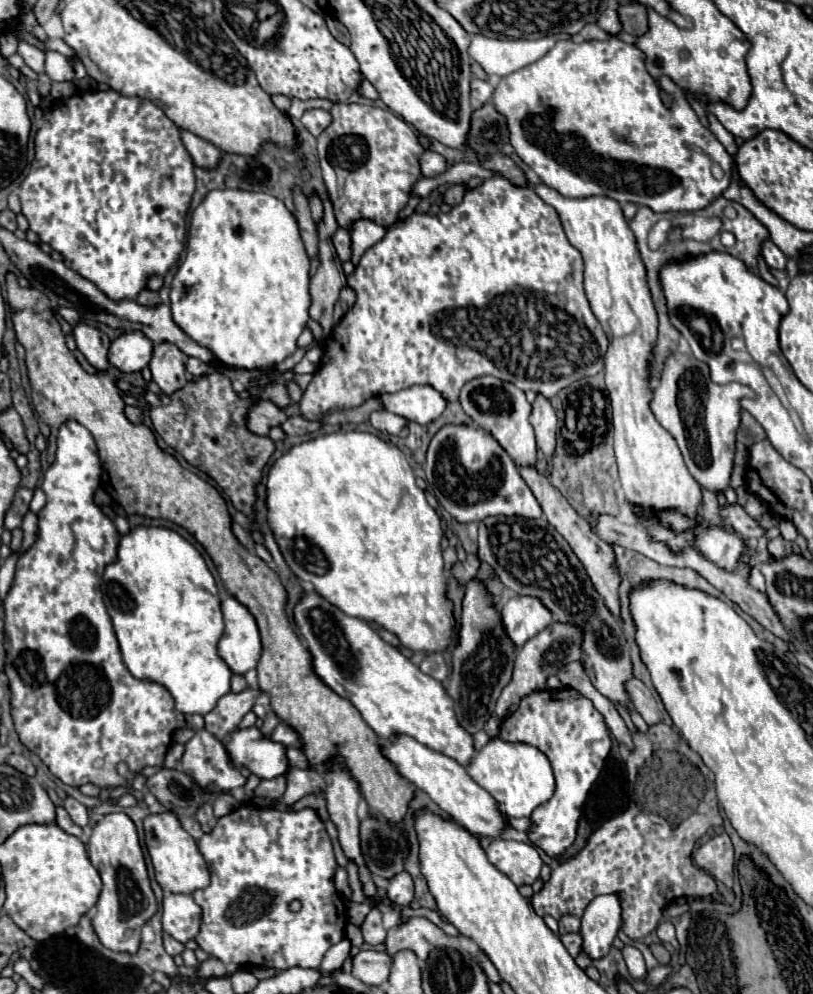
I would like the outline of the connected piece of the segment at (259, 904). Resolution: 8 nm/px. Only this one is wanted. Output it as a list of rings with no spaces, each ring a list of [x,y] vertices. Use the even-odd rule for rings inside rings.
[[[245,805],[245,807],[239,807],[235,811],[231,811],[229,815],[221,817],[217,821],[217,827],[203,835],[199,839],[199,851],[201,855],[205,857],[207,865],[209,865],[209,873],[211,873],[211,885],[207,889],[199,889],[193,893],[195,897],[195,903],[203,909],[203,921],[201,921],[201,931],[199,935],[195,937],[195,941],[199,943],[199,947],[203,951],[207,951],[211,957],[217,957],[221,959],[223,963],[235,963],[235,965],[241,965],[241,967],[271,967],[271,969],[277,969],[277,971],[283,971],[283,969],[289,969],[289,967],[305,967],[305,969],[319,969],[321,965],[321,959],[325,955],[325,951],[339,943],[343,937],[345,937],[345,925],[347,925],[347,909],[345,909],[345,903],[343,899],[339,897],[337,889],[335,889],[335,871],[337,871],[337,861],[335,861],[335,853],[333,853],[333,845],[331,845],[331,839],[325,831],[325,825],[323,821],[319,819],[317,811],[315,809],[301,809],[301,811],[277,811],[273,807],[255,807],[255,805]],[[291,901],[299,901],[301,903],[301,909],[299,911],[291,911],[289,905]]]

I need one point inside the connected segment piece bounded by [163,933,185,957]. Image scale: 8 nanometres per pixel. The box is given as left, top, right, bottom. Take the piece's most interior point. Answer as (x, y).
(173, 947)

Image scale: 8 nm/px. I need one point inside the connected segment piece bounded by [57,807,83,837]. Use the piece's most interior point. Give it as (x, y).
(64, 821)

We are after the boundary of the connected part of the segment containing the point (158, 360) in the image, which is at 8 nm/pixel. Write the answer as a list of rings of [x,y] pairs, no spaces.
[[[159,343],[153,347],[153,359],[149,363],[149,369],[151,369],[153,381],[161,387],[163,393],[171,395],[189,381],[185,371],[187,359],[189,357],[177,345]]]

